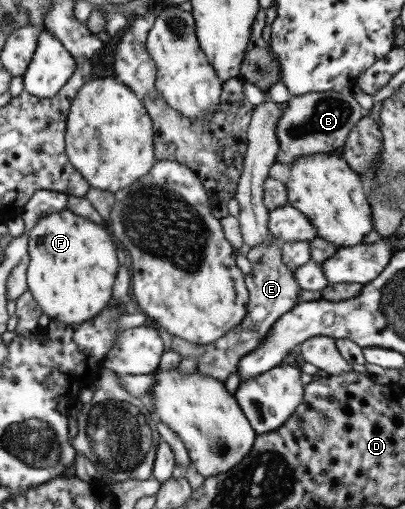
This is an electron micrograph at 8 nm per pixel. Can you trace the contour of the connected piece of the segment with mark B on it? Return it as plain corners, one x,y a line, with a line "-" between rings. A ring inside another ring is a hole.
351,85
343,87
339,92
307,92
301,96
291,96
276,125
279,148
275,160
289,165
303,155
339,150
345,137
365,115
365,110
353,99
350,89

